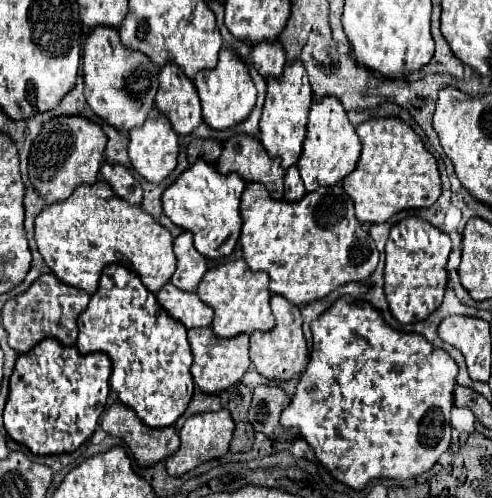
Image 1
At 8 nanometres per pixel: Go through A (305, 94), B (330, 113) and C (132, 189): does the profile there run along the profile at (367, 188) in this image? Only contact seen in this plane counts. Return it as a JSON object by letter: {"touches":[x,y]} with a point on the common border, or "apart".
{"A":"apart","B":{"touches":[359,155]},"C":"apart"}

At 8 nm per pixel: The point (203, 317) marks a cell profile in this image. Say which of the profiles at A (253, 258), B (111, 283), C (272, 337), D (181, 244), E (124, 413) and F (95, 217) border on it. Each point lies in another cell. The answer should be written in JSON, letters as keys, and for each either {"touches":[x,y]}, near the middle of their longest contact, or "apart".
{"A":"apart","B":{"touches":[169,313]},"C":"apart","D":{"touches":[180,288]},"E":"apart","F":{"touches":[162,286]}}

